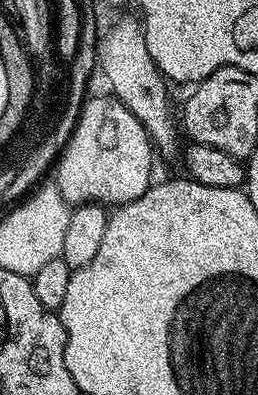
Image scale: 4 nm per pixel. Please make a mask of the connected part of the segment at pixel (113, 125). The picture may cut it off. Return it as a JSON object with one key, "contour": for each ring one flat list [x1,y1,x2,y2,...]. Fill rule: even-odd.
{"contour":[[111,95,92,97,83,102,76,129,58,158,54,184,69,206,99,203,119,207,141,197,153,184,152,153,148,133,121,101]]}

